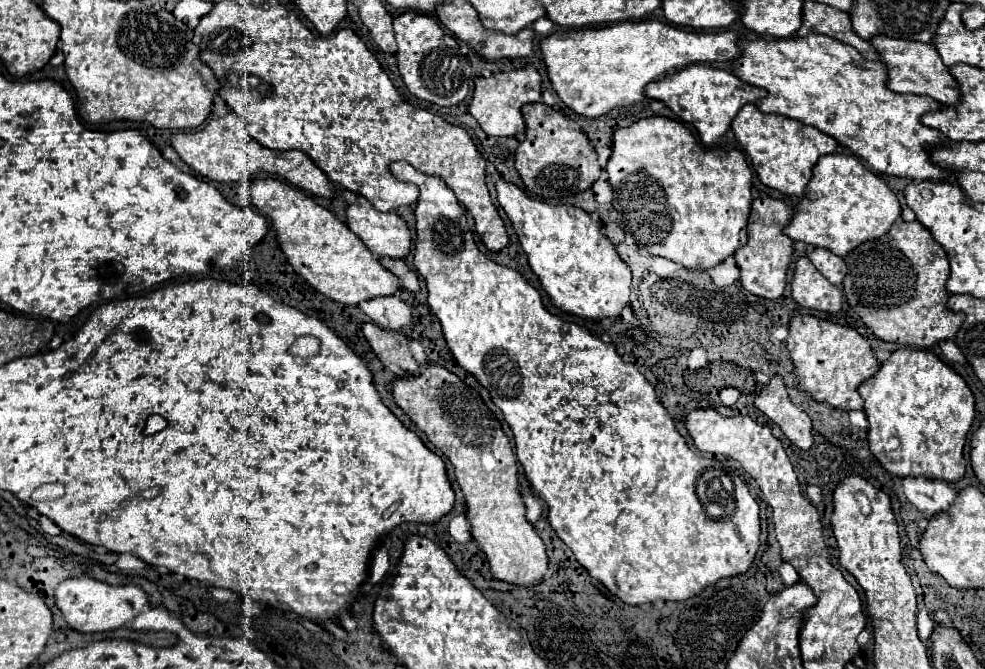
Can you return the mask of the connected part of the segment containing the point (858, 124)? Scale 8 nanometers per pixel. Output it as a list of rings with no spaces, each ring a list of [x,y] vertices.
[[[809,34],[803,38],[793,36],[783,40],[739,40],[739,48],[741,56],[733,62],[733,74],[751,86],[767,90],[767,96],[755,102],[759,110],[767,114],[783,114],[801,124],[819,128],[821,132],[833,136],[839,144],[847,146],[855,156],[863,158],[877,172],[919,180],[947,180],[949,170],[935,166],[925,150],[927,142],[941,142],[941,132],[919,122],[919,116],[931,110],[939,110],[941,104],[929,96],[897,94],[887,90],[887,66],[883,62],[863,60],[855,48],[819,34]]]

